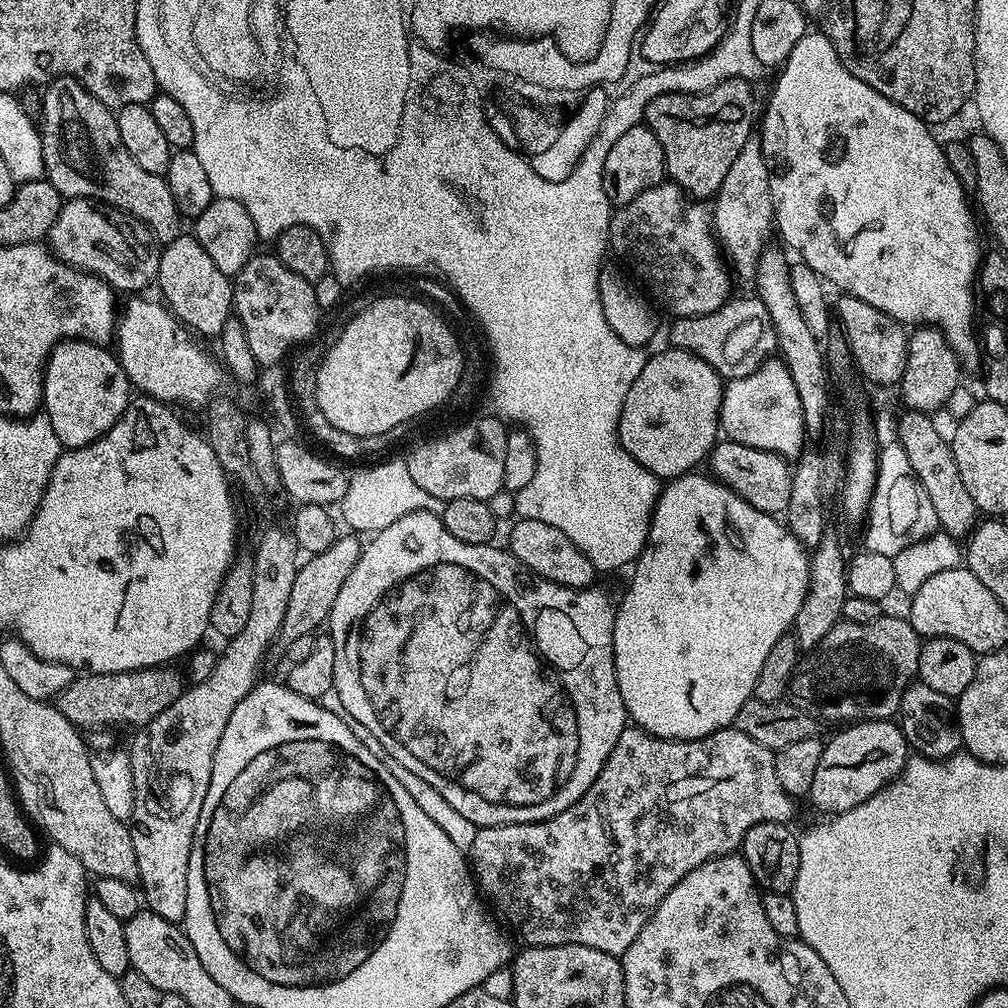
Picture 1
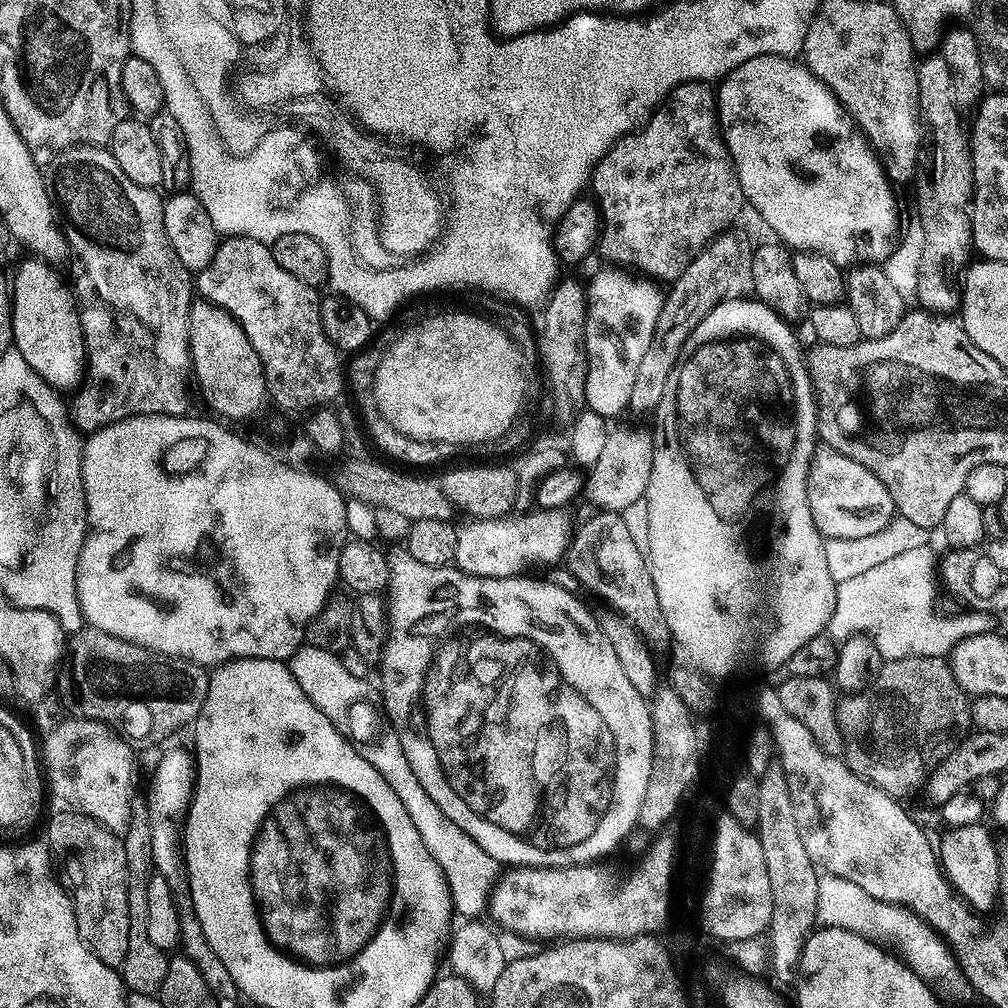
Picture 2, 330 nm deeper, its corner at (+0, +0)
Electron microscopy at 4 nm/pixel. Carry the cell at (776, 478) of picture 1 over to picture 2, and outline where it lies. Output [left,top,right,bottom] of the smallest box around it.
[808,446,897,540]

